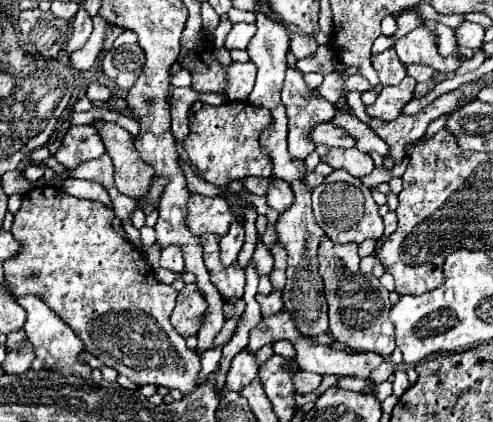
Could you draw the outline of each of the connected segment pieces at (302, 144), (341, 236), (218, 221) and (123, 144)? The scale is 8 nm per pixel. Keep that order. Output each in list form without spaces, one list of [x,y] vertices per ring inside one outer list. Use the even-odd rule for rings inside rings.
[[[288,66],[282,86],[282,102],[288,112],[288,152],[294,160],[304,160],[314,152],[314,144],[308,140],[308,132],[320,124],[332,120],[332,104],[308,96],[308,86],[302,80],[302,72]]]
[[[334,170],[318,188],[312,192],[312,210],[316,224],[326,232],[332,242],[364,242],[366,238],[378,240],[384,234],[384,220],[378,214],[378,204],[372,198],[372,190],[366,188],[360,178],[354,178],[348,170]],[[364,202],[364,214],[362,214]]]
[[[194,194],[188,202],[188,226],[196,234],[214,232],[224,236],[234,220],[230,206],[224,198],[206,198],[202,194]]]
[[[102,120],[94,122],[94,128],[102,136],[106,150],[112,156],[116,170],[116,188],[134,200],[142,200],[148,194],[154,170],[148,164],[142,164],[142,160],[136,156],[130,132],[114,122]]]

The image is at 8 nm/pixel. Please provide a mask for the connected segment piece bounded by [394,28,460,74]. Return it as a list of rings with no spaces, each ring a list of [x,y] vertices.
[[[416,28],[410,34],[402,36],[394,44],[394,50],[404,64],[426,64],[446,74],[452,74],[460,66],[460,60],[456,56],[444,58],[438,54],[436,38],[428,28]]]

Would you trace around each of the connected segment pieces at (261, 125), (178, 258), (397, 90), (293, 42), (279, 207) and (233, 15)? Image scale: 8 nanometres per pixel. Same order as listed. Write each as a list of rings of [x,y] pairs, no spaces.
[[[226,102],[222,106],[204,104],[190,124],[190,134],[184,140],[184,150],[196,172],[216,186],[224,186],[232,178],[270,176],[272,158],[260,148],[260,134],[272,124],[268,108],[250,102]]]
[[[166,246],[160,256],[160,266],[172,272],[184,272],[184,256],[180,246]]]
[[[404,78],[404,82],[398,86],[384,87],[376,102],[372,106],[366,106],[366,112],[370,116],[378,116],[382,120],[396,120],[400,116],[400,110],[404,108],[404,104],[412,100],[414,86],[416,86],[414,78]]]
[[[292,34],[292,38],[290,38],[290,52],[292,52],[296,58],[308,58],[308,56],[314,56],[316,48],[318,48],[316,40],[308,40],[306,36]]]
[[[276,180],[270,186],[268,194],[266,194],[266,202],[276,212],[286,212],[292,206],[292,202],[294,202],[294,192],[292,192],[290,184],[284,182],[284,180]]]
[[[232,8],[230,12],[228,12],[228,18],[236,24],[236,22],[254,22],[256,20],[256,16],[254,16],[254,12],[246,12],[246,10],[236,10],[236,8]]]

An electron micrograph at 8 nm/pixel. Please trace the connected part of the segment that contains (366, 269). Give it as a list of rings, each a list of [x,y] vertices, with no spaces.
[[[370,254],[370,256],[362,258],[360,268],[362,268],[362,272],[364,272],[364,274],[374,274],[376,278],[380,278],[380,276],[386,272],[386,268],[382,266],[382,262],[380,262],[374,254]]]

